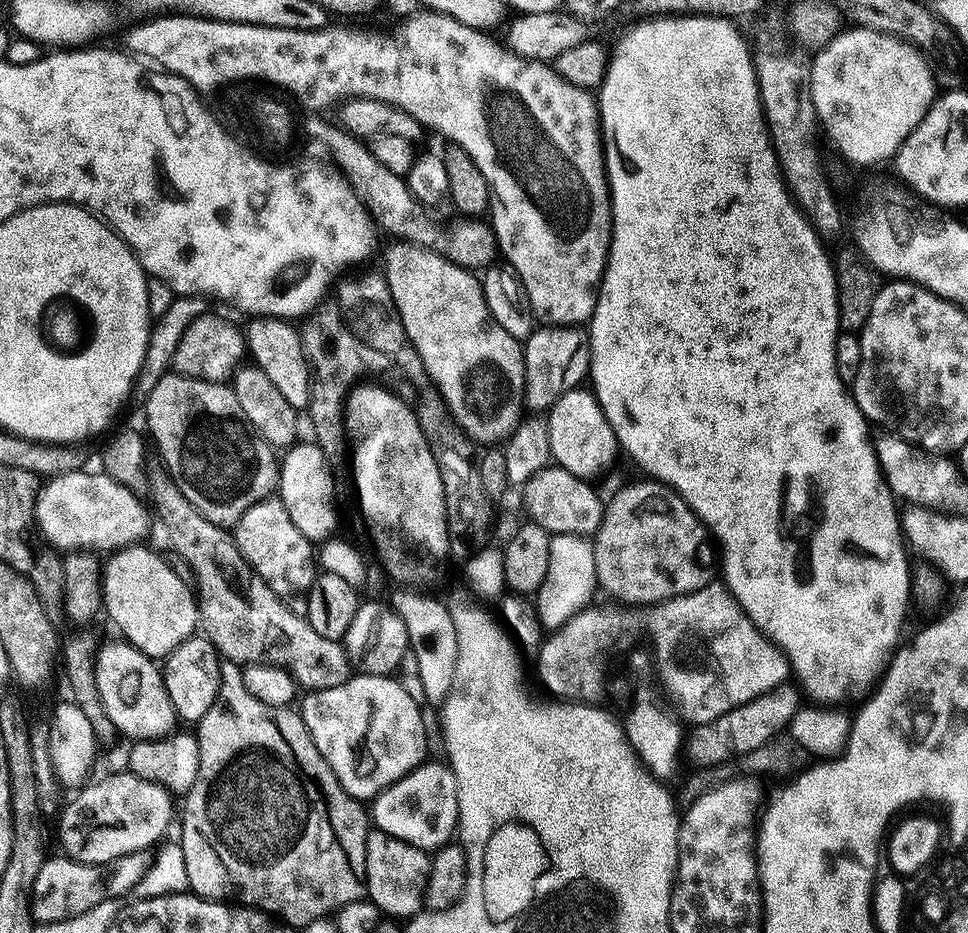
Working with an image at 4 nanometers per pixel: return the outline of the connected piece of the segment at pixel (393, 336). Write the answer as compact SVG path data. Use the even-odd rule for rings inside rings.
M383 271L360 272L357 276L347 276L345 275L335 285L334 300L340 305L344 318L350 317L352 312L352 318L350 317L352 331L368 346L375 348L375 350L382 350L384 354L393 357L395 367L397 369L400 367L404 371L402 373L405 377L416 378L416 375L421 375L420 355L418 350L414 350L414 346L408 341L408 335L402 326L402 318L398 314L398 306L394 306L394 298L390 294L390 286L386 282ZM352 295L356 295L356 305L353 308Z

